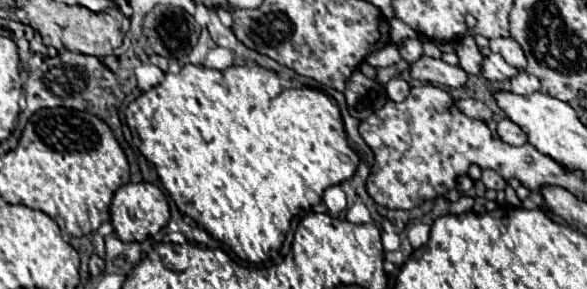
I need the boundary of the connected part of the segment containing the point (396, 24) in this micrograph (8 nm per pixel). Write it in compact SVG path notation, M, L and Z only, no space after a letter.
M389 19L389 25L391 25L391 41L395 45L399 45L403 39L413 39L415 37L415 31L411 27L407 27L403 21L399 19Z

